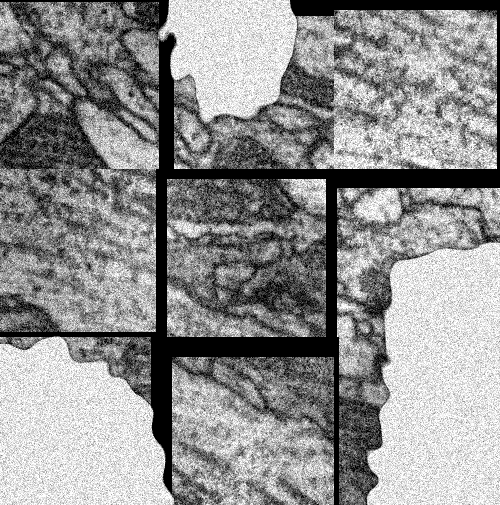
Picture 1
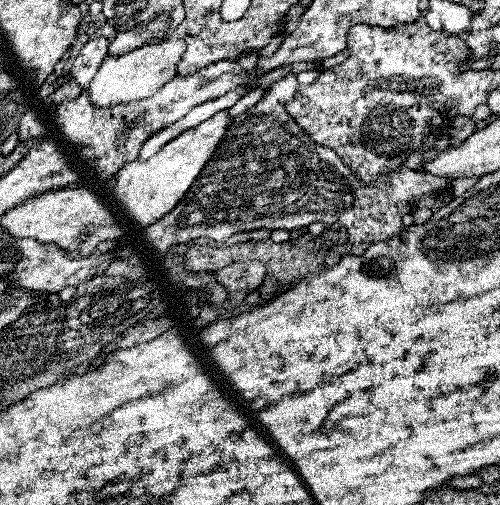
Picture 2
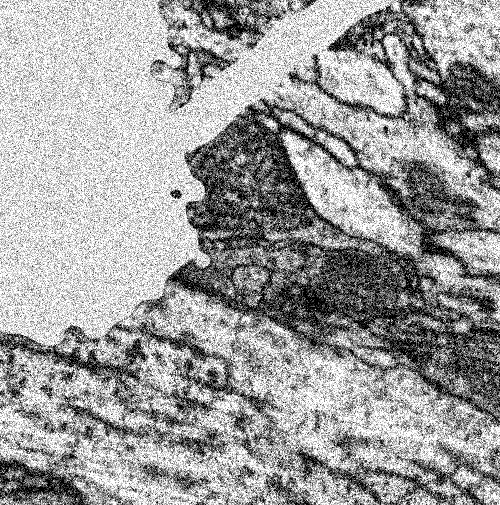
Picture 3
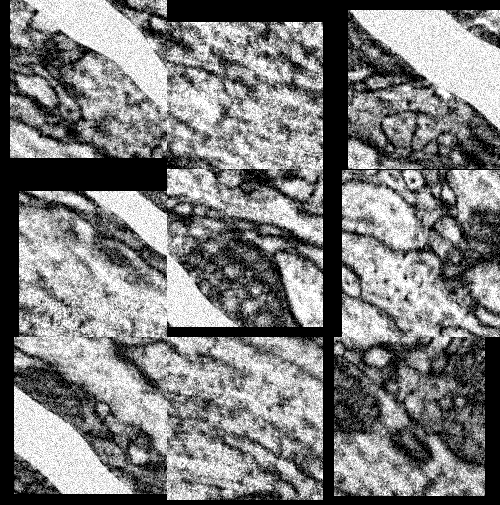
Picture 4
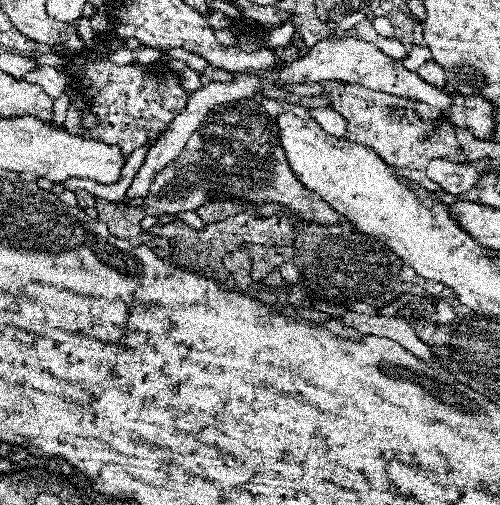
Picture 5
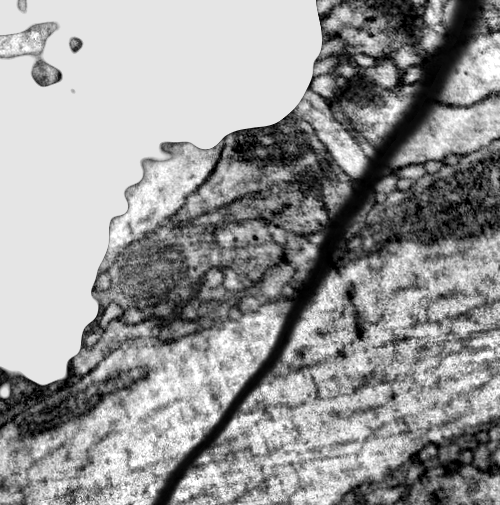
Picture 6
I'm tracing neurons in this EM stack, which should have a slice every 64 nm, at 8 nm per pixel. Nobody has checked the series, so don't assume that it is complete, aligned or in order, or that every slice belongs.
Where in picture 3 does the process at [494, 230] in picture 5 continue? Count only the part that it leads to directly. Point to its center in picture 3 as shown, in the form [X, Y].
[486, 254]

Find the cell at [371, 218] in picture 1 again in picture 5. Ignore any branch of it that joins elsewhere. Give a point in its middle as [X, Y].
[66, 0]

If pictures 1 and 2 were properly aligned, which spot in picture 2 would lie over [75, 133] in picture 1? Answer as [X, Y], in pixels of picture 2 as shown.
[236, 142]

